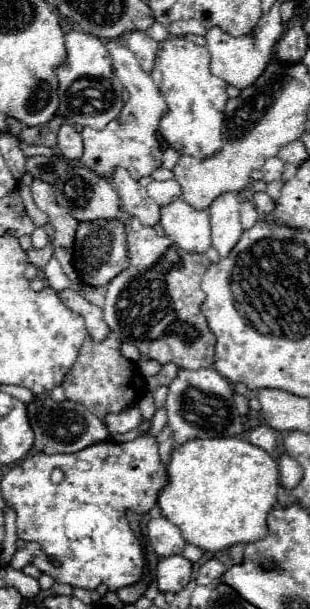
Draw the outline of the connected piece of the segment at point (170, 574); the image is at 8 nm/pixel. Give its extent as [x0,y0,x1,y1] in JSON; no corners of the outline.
[157,556,193,592]

